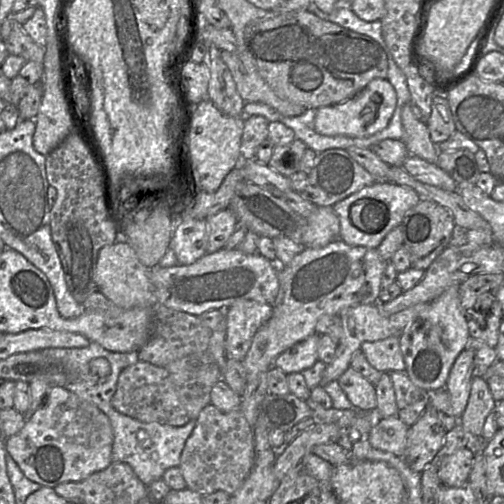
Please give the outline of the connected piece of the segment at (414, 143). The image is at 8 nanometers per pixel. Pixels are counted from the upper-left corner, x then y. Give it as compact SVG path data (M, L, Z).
M411 102L403 107L401 120L403 126L402 141L409 155L437 165L439 144L434 144L431 141L427 125L415 117Z

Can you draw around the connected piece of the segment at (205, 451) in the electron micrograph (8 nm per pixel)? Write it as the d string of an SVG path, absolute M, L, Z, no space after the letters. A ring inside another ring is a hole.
M213 404L199 414L196 425L180 455L180 469L187 489L201 496L224 491L232 495L243 484L254 466L254 430L240 409L222 412Z

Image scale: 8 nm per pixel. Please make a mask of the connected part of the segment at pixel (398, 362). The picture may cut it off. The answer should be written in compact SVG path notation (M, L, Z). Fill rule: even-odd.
M399 336L365 341L360 350L369 364L380 372L405 371Z

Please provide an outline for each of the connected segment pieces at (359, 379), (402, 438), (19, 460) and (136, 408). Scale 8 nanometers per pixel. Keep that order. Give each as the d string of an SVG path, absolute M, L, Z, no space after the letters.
M348 367L337 381L356 410L376 408L376 387L353 368Z
M397 415L383 418L372 428L368 441L373 448L400 457L405 453L408 430L409 427Z
M51 385L42 405L26 416L23 428L15 435L4 438L4 443L6 451L31 481L54 488L61 483L82 481L112 462L114 434L109 418L97 406L64 387Z
M141 360L121 371L111 405L118 412L142 422L180 427L190 421L168 371L164 367Z

